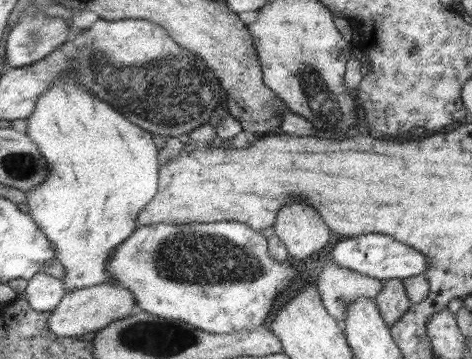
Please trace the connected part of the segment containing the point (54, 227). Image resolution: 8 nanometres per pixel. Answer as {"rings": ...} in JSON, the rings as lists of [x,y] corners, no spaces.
{"rings":[[[63,73],[63,76],[59,78],[59,80],[55,80],[55,84],[53,86],[49,87],[47,91],[45,91],[45,94],[42,94],[40,98],[37,99],[36,102],[36,108],[32,112],[32,115],[25,119],[26,120],[26,128],[25,128],[25,135],[29,137],[33,141],[33,143],[36,144],[37,151],[41,152],[42,155],[45,158],[45,161],[48,163],[48,176],[45,178],[45,181],[41,183],[41,185],[38,185],[37,187],[34,187],[32,190],[27,191],[27,196],[25,200],[25,204],[28,206],[28,216],[32,217],[32,220],[36,222],[37,227],[40,228],[42,232],[47,236],[47,238],[50,240],[52,247],[55,248],[55,258],[56,260],[62,265],[63,267],[63,275],[62,275],[62,281],[64,282],[64,291],[65,293],[68,293],[69,291],[77,290],[77,289],[83,289],[85,287],[93,287],[96,286],[99,283],[110,283],[115,281],[112,281],[110,278],[110,275],[108,274],[108,259],[110,258],[110,255],[114,253],[114,250],[117,246],[119,246],[121,243],[125,241],[129,237],[129,234],[132,234],[133,231],[136,230],[137,222],[136,219],[139,217],[139,214],[144,210],[146,206],[150,202],[152,202],[152,198],[155,197],[156,191],[159,189],[159,163],[157,162],[157,150],[155,150],[155,144],[153,144],[153,140],[151,140],[151,133],[144,131],[143,128],[137,127],[136,124],[133,124],[127,117],[124,115],[121,115],[121,113],[115,111],[112,109],[111,105],[105,104],[105,101],[97,99],[96,96],[93,96],[92,93],[88,91],[88,89],[85,89],[84,85],[81,85],[80,81],[77,80],[77,76],[75,76],[75,73]]]}

